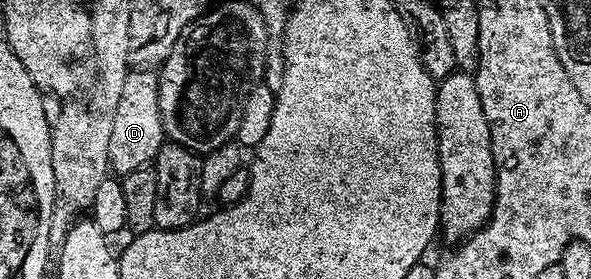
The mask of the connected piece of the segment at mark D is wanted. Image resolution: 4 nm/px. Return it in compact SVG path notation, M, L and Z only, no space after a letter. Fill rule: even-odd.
M131 69L124 77L124 89L120 89L120 101L116 101L116 113L112 117L112 137L108 137L109 170L121 177L147 166L157 157L163 142L158 75L150 69Z

